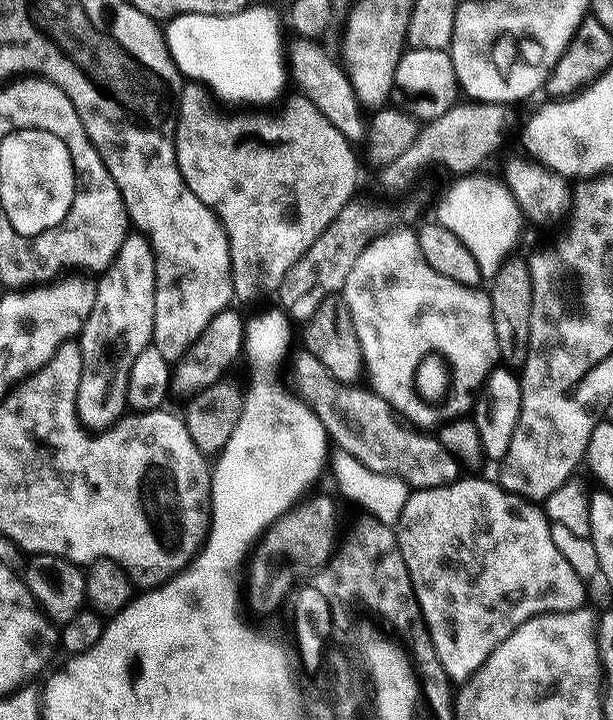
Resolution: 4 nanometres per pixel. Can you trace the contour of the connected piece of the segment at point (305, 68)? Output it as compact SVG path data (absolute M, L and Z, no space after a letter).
M293 39L293 44L286 48L286 68L290 73L290 80L297 84L299 95L305 96L334 126L338 126L340 133L353 144L363 141L366 135L366 122L360 118L362 110L356 103L356 95L352 90L352 83L348 81L348 73L338 63L337 57L323 48L323 43L314 40Z

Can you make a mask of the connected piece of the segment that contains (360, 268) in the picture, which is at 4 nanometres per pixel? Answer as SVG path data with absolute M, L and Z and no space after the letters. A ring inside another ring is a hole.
M400 231L387 232L362 250L344 283L342 302L352 315L364 359L363 371L366 380L368 376L371 391L378 393L409 425L420 430L432 430L449 418L464 418L473 411L478 393L492 369L497 367L498 338L494 338L492 307L487 291L459 284L435 272L422 258L415 231ZM444 364L456 364L456 385L452 388L452 401L448 405L443 404L448 396L448 368Z

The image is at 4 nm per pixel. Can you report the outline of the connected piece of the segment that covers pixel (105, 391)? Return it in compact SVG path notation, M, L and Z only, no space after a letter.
M139 230L129 231L111 266L96 280L94 310L90 310L78 337L82 374L76 395L76 417L85 429L110 428L125 415L130 366L152 342L155 293L156 259L148 237Z

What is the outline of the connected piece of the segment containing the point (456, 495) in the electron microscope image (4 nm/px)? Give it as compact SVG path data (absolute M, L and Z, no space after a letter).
M461 478L437 488L415 489L394 526L398 550L402 550L402 562L406 562L412 592L424 615L438 662L442 662L442 670L452 682L471 678L522 622L547 612L572 612L586 604L586 581L554 546L554 538L550 538L552 524L543 507L516 492L507 492L492 480Z

